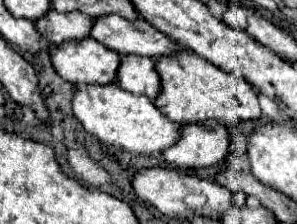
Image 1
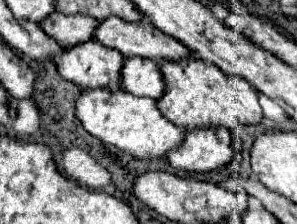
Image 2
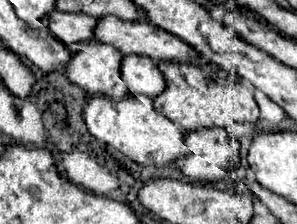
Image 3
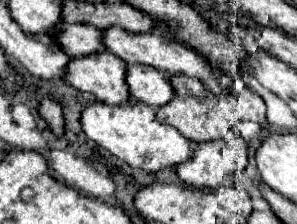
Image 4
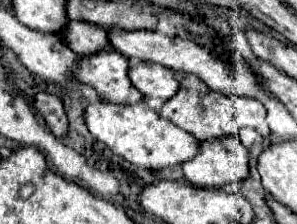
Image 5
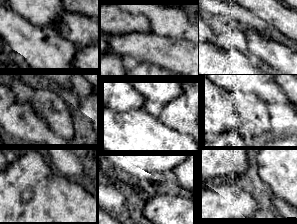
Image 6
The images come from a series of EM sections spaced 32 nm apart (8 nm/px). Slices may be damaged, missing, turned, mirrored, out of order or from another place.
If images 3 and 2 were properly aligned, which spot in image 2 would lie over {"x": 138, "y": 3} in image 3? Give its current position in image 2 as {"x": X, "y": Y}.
{"x": 142, "y": 6}

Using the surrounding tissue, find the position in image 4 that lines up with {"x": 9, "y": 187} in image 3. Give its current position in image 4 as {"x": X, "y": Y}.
{"x": 4, "y": 189}

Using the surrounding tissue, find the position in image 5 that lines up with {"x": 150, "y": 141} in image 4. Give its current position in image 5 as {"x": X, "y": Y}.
{"x": 151, "y": 136}

